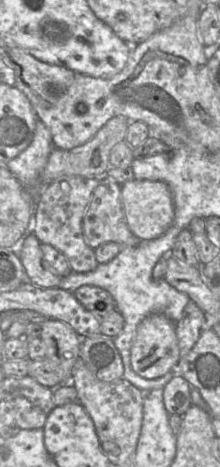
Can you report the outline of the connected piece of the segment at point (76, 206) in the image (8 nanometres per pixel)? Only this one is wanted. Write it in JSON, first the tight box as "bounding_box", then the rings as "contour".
{"bounding_box":[31,176,103,273],"contour":[[[66,176],[52,182],[41,194],[31,217],[31,232],[40,243],[49,244],[68,260],[73,272],[86,273],[96,269],[94,250],[86,243],[82,219],[94,189],[103,177]]]}

